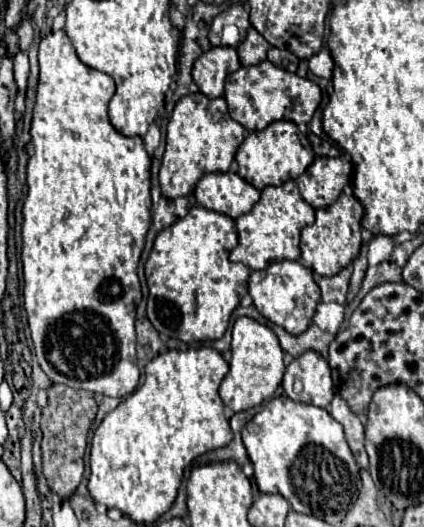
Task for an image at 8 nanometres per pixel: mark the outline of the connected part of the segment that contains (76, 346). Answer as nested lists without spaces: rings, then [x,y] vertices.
[[[56,31],[46,35],[40,41],[38,49],[38,61],[40,61],[40,83],[38,83],[38,97],[32,111],[32,145],[34,155],[28,161],[26,169],[26,185],[28,193],[24,197],[22,207],[22,265],[24,265],[24,309],[28,315],[28,327],[36,349],[36,359],[42,371],[48,375],[52,383],[64,383],[74,389],[86,389],[94,393],[104,393],[108,397],[126,397],[130,395],[140,379],[138,371],[138,359],[136,359],[136,331],[134,331],[134,317],[136,317],[136,303],[138,303],[138,261],[140,253],[144,249],[146,233],[152,225],[150,215],[150,155],[144,149],[144,141],[140,137],[126,137],[120,135],[110,119],[108,119],[108,101],[114,95],[114,81],[102,71],[96,71],[88,65],[84,65],[76,51],[72,49],[72,43],[64,31]]]

